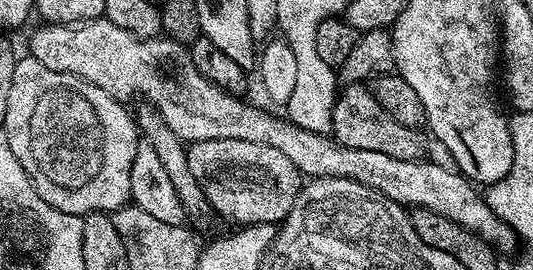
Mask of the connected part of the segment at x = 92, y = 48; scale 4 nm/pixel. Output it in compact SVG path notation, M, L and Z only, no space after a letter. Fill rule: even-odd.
M91 19L87 23L43 23L31 35L30 58L41 61L41 65L48 69L57 69L57 73L69 73L97 85L97 89L105 89L109 97L120 101L135 99L138 95L144 95L146 102L156 107L159 115L173 129L184 144L190 145L209 141L210 139L240 139L241 141L253 141L257 145L273 145L293 165L297 165L300 176L308 180L313 179L352 179L353 181L389 197L393 201L402 203L408 208L414 209L424 207L433 213L441 213L441 217L449 217L449 221L457 221L465 229L469 229L477 237L481 237L495 248L496 252L511 251L517 247L517 236L513 228L493 209L489 209L486 198L481 194L480 188L472 183L470 179L460 175L454 166L443 163L431 163L430 158L414 159L413 161L401 161L397 157L389 157L385 153L373 153L373 149L349 149L340 147L334 138L317 133L309 133L309 129L301 129L292 123L290 119L282 114L270 115L251 103L242 103L244 100L238 95L231 95L223 91L217 85L213 85L193 65L193 57L190 50L184 44L173 41L166 37L154 39L139 39L125 29L117 29L108 19Z

